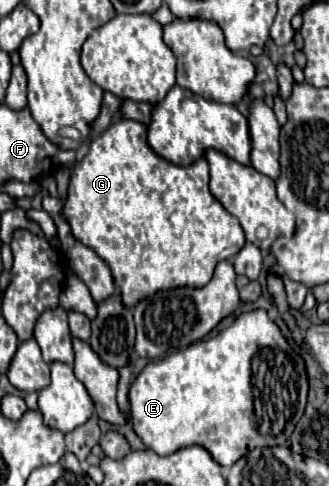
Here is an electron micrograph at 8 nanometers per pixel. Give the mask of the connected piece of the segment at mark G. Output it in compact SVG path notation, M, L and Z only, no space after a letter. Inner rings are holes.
M131 119L113 121L105 133L91 141L89 153L71 175L63 217L73 237L91 247L109 265L113 281L121 289L121 301L129 309L159 291L207 285L215 265L237 255L245 245L245 233L237 217L209 191L207 161L199 157L189 167L165 161L147 145L147 127Z

